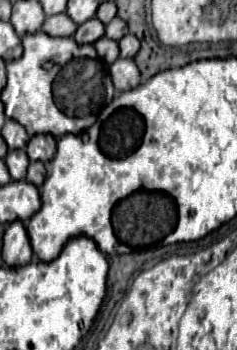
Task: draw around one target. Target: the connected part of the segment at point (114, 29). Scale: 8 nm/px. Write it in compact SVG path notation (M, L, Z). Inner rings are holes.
M115 17L115 19L109 21L107 27L105 27L105 37L115 39L115 41L119 41L125 33L127 33L127 23L125 23L121 17Z

